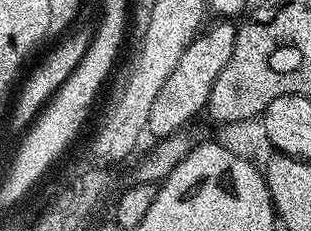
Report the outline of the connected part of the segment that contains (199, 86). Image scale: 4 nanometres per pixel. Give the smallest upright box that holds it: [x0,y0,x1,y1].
[146,18,237,138]

